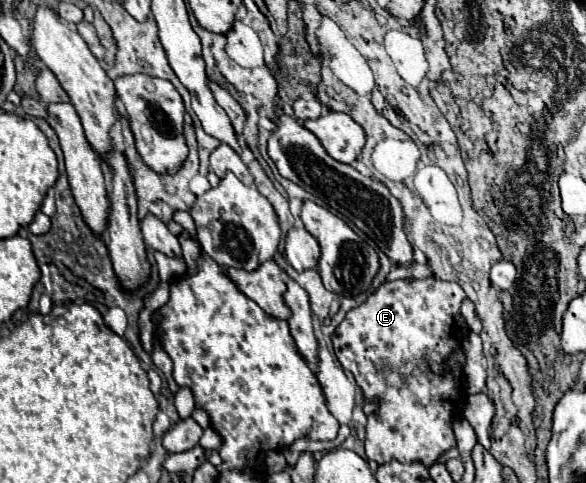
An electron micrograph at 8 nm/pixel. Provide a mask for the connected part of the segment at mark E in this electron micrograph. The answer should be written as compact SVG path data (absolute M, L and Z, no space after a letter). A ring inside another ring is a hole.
M434 276L430 278L424 278L424 280L414 280L414 284L410 284L408 280L396 280L396 282L384 282L374 294L368 296L368 300L356 308L352 308L346 318L342 320L342 324L336 328L336 336L334 336L334 352L342 364L342 368L350 370L356 378L356 384L362 388L364 392L364 398L366 400L374 400L374 398L380 398L380 410L372 416L368 416L368 424L366 424L366 456L368 460L374 460L378 464L384 464L386 460L402 460L402 464L408 464L410 460L422 460L422 464L430 466L438 460L438 456L442 456L444 452L448 452L450 448L456 448L456 440L454 440L454 434L450 432L450 416L454 416L454 412L462 412L462 404L464 400L458 400L462 398L462 392L454 380L454 376L450 374L450 370L444 368L444 358L450 356L452 350L456 350L460 344L462 344L462 338L468 334L468 326L464 322L464 318L460 316L460 304L462 300L466 298L464 290L460 288L458 282L442 282Z

